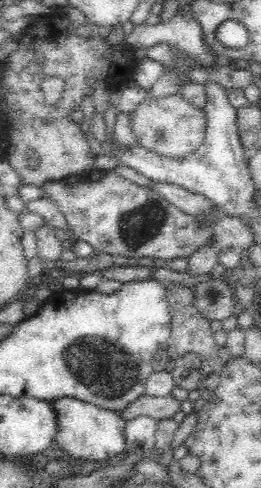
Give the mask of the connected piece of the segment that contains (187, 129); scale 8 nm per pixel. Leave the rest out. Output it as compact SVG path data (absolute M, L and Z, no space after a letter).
M177 93L167 96L147 95L129 113L130 129L138 147L154 151L168 159L182 159L194 153L204 143L206 131L205 111L200 110Z

